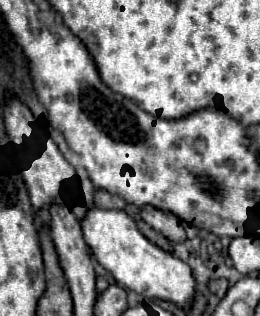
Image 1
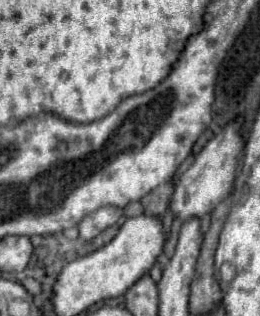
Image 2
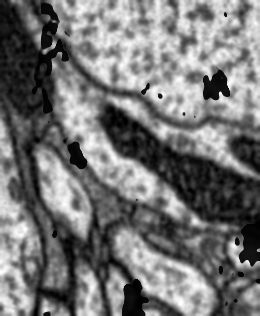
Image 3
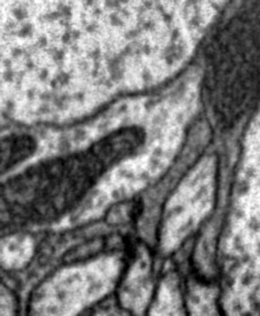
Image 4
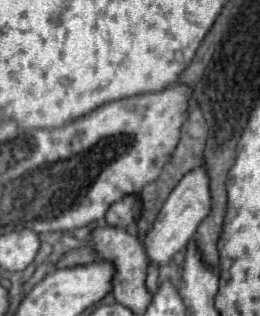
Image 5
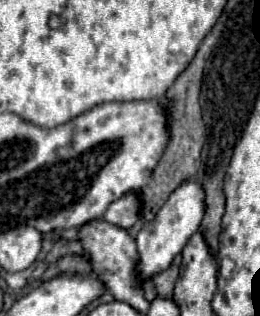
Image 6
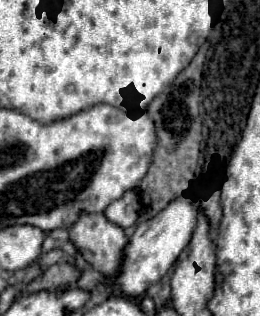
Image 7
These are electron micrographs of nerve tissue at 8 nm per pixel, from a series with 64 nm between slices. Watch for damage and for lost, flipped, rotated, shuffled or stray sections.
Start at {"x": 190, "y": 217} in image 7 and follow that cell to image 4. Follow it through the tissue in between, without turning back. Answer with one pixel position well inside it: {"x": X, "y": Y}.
{"x": 193, "y": 201}

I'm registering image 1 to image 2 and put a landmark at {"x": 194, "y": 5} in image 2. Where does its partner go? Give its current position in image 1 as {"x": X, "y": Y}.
{"x": 65, "y": 5}

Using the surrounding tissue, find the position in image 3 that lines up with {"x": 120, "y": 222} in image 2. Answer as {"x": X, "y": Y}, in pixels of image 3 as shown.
{"x": 139, "y": 222}

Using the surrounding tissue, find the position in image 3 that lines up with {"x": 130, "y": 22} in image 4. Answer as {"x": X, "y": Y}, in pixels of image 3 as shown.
{"x": 129, "y": 22}

